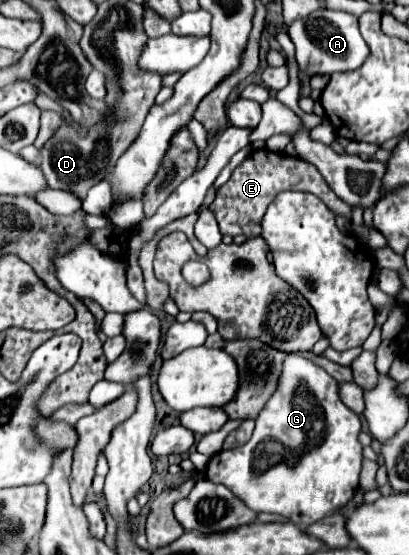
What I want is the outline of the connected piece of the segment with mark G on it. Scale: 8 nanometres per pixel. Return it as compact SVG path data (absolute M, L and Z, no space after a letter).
M290 352L284 358L278 388L256 418L252 438L238 448L214 454L206 466L204 478L230 488L230 492L254 512L278 514L300 528L308 528L324 516L340 512L356 494L362 464L362 444L358 442L360 430L362 424L358 414L354 414L338 396L338 382L310 358Z

